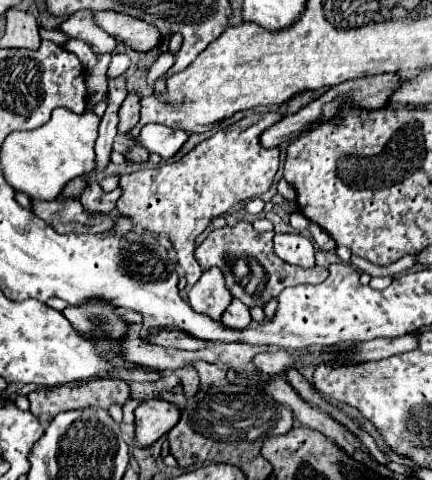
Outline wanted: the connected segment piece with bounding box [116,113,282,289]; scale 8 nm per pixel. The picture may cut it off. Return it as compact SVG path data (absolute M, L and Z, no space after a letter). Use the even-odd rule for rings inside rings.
M252 113L234 127L202 141L188 155L174 163L166 163L158 169L140 169L120 177L122 197L118 199L116 209L144 231L170 235L176 259L180 267L184 267L188 279L186 289L190 289L202 275L202 269L194 259L196 237L210 225L214 217L226 213L242 199L262 195L272 185L278 171L280 151L264 149L260 145L260 135L270 123L280 119L282 115L278 113Z

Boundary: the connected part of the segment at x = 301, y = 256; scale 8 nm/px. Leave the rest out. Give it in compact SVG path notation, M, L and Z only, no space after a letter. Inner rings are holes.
M276 233L274 235L274 251L276 255L292 265L310 268L316 265L314 245L310 239L300 233Z

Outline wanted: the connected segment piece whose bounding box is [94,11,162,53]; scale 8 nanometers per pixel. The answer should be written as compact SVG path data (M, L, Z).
M96 11L94 15L96 23L104 31L108 31L114 39L122 39L128 47L138 53L146 53L162 43L160 31L156 31L156 27L152 27L150 23L144 23L142 19L116 11Z

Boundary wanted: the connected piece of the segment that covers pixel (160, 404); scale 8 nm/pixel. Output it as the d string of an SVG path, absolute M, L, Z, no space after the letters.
M160 399L142 401L136 411L134 421L134 439L138 447L150 447L162 435L166 435L174 423L180 419L180 411L176 405Z

